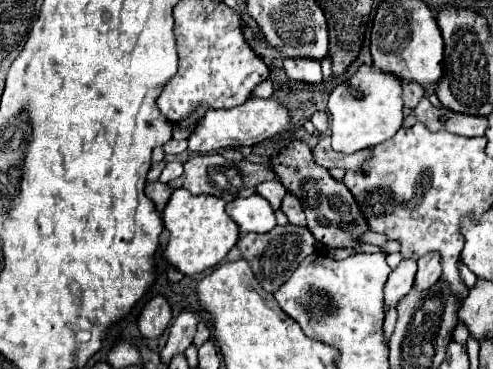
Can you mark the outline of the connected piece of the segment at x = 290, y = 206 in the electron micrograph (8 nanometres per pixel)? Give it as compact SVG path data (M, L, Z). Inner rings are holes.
M287 192L287 194L285 194L285 198L283 198L283 202L281 202L281 210L285 212L285 216L289 218L289 222L291 222L291 224L295 224L295 226L303 226L303 224L305 224L303 206L301 206L299 198L297 198L297 196L293 196L291 192Z

